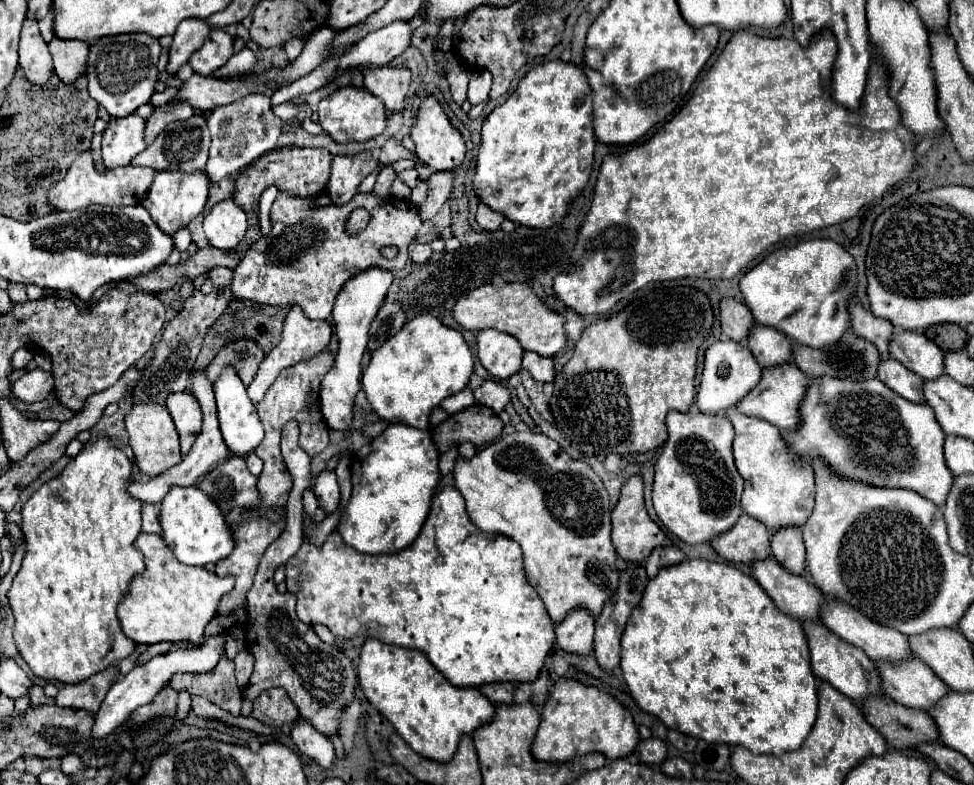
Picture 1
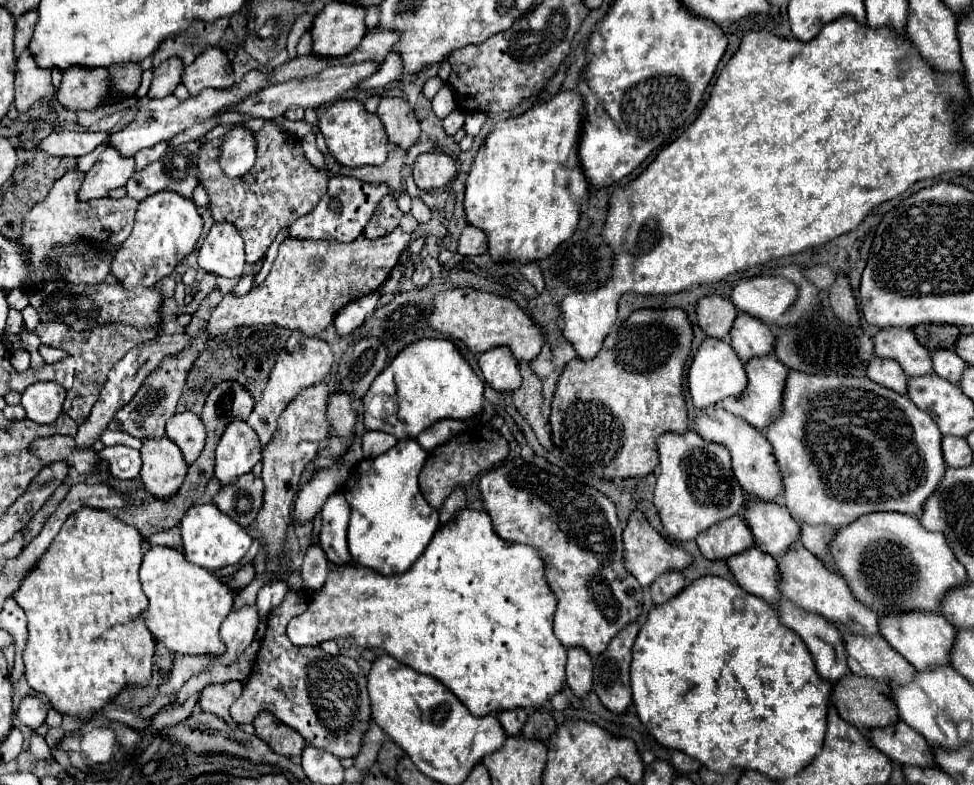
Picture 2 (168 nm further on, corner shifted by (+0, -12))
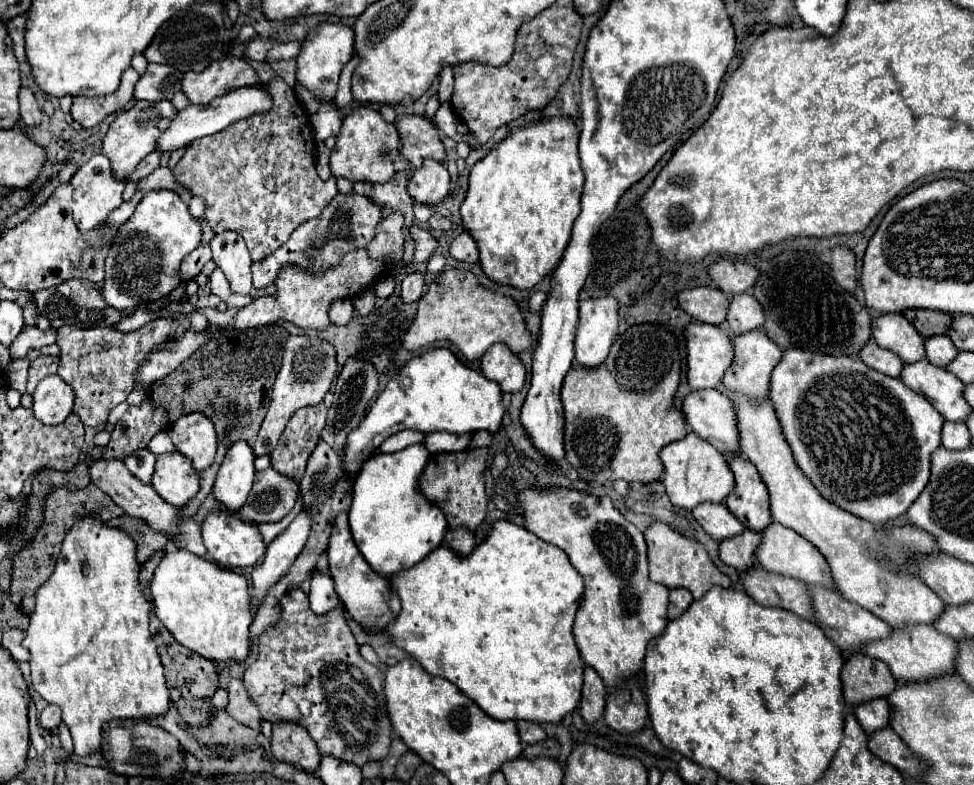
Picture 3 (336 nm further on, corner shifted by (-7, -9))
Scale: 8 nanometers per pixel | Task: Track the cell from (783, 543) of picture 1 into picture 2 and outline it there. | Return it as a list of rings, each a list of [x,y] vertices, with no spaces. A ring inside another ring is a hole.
[[[747,501],[743,517],[755,533],[755,545],[769,555],[781,557],[799,543],[801,527],[783,505],[763,505],[761,501]]]

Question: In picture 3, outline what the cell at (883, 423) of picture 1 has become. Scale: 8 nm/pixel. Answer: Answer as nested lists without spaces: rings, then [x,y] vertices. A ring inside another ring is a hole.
[[[786,348],[782,362],[778,362],[772,372],[770,398],[800,470],[814,482],[824,498],[842,510],[880,526],[886,520],[906,514],[908,506],[924,490],[930,478],[930,454],[940,446],[944,418],[900,378],[876,372],[852,356]]]

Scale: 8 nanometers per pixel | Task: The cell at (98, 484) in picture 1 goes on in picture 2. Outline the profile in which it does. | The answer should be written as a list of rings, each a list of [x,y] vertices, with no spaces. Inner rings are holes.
[[[83,505],[67,517],[49,549],[13,593],[13,599],[27,615],[27,643],[23,651],[27,683],[37,693],[43,693],[53,709],[71,715],[93,713],[127,683],[149,681],[155,643],[149,629],[137,619],[147,609],[147,597],[139,581],[141,543],[143,537],[135,527],[119,521],[107,509]]]

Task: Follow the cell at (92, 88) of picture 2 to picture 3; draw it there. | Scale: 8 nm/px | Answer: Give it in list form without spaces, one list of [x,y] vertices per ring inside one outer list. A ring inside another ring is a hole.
[[[128,68],[122,74],[120,88],[106,96],[106,98],[74,98],[72,104],[72,118],[82,124],[82,128],[94,128],[98,126],[106,116],[122,110],[130,100],[134,92],[134,82],[138,82],[140,74],[134,68]]]

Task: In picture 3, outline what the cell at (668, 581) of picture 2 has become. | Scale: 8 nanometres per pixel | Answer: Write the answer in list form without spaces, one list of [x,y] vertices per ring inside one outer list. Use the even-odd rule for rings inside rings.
[[[674,588],[670,590],[670,608],[668,608],[668,616],[674,620],[680,614],[684,614],[688,610],[688,606],[692,604],[692,594],[684,588]]]

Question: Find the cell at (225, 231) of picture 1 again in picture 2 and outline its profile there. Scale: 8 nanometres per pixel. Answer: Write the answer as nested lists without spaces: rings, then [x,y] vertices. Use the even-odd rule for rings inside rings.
[[[215,223],[199,249],[199,265],[221,277],[241,277],[245,271],[243,237],[235,225]]]

